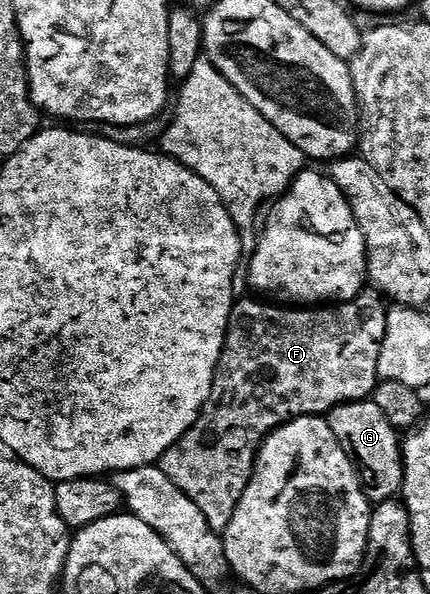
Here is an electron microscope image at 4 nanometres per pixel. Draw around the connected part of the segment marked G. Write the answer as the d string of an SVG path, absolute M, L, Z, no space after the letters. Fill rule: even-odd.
M357 400L336 406L328 414L332 434L341 442L342 449L347 452L358 469L358 477L362 480L362 487L366 489L366 497L371 505L385 504L393 500L402 491L402 440L399 429L388 422L384 410L376 406L376 402Z

